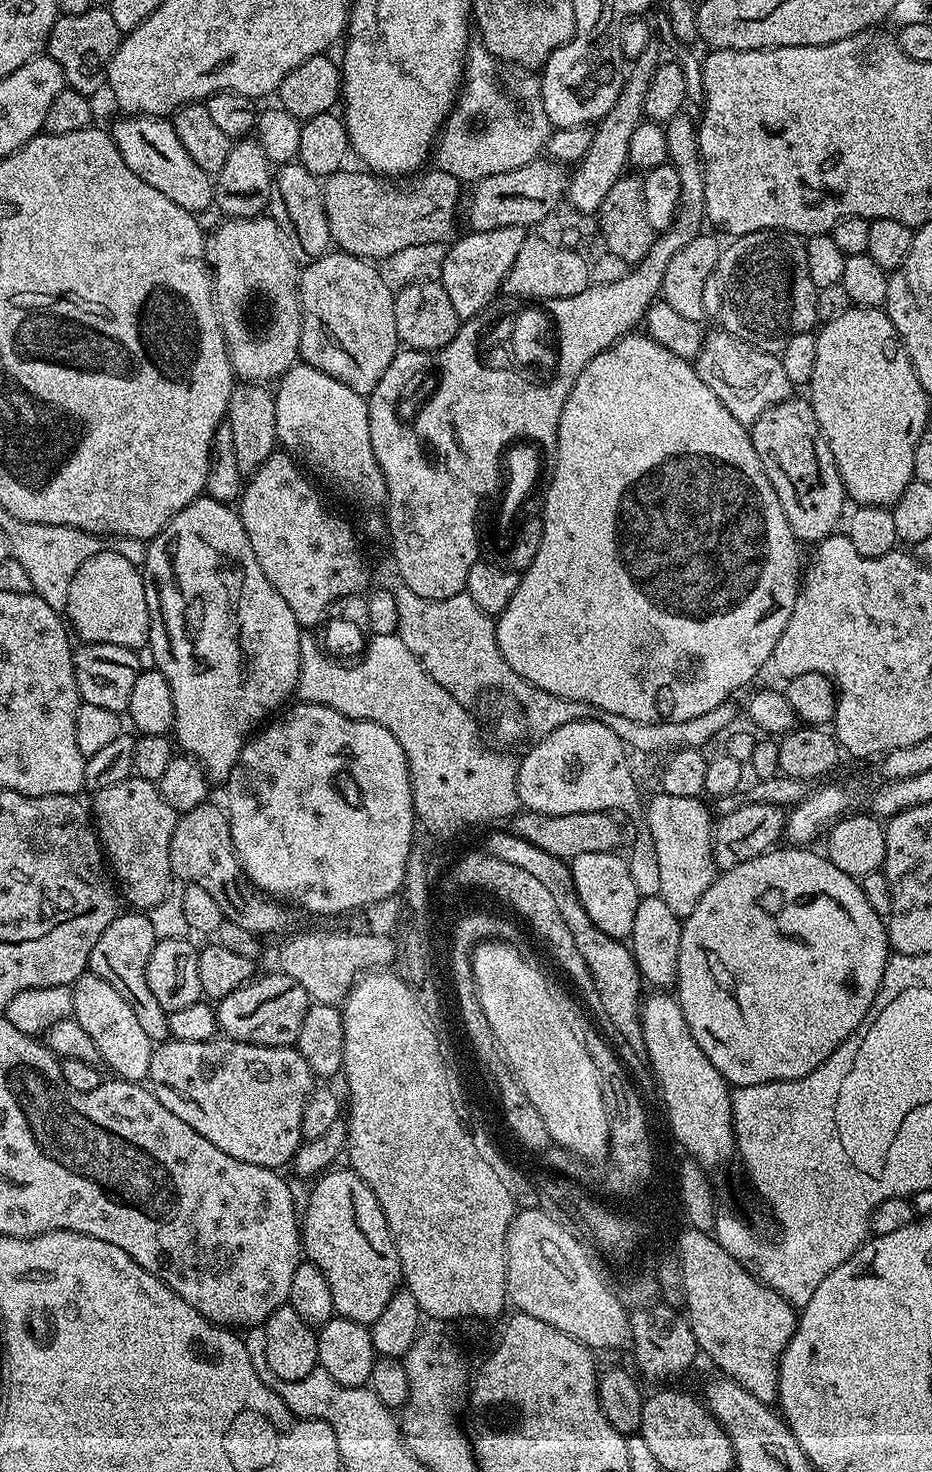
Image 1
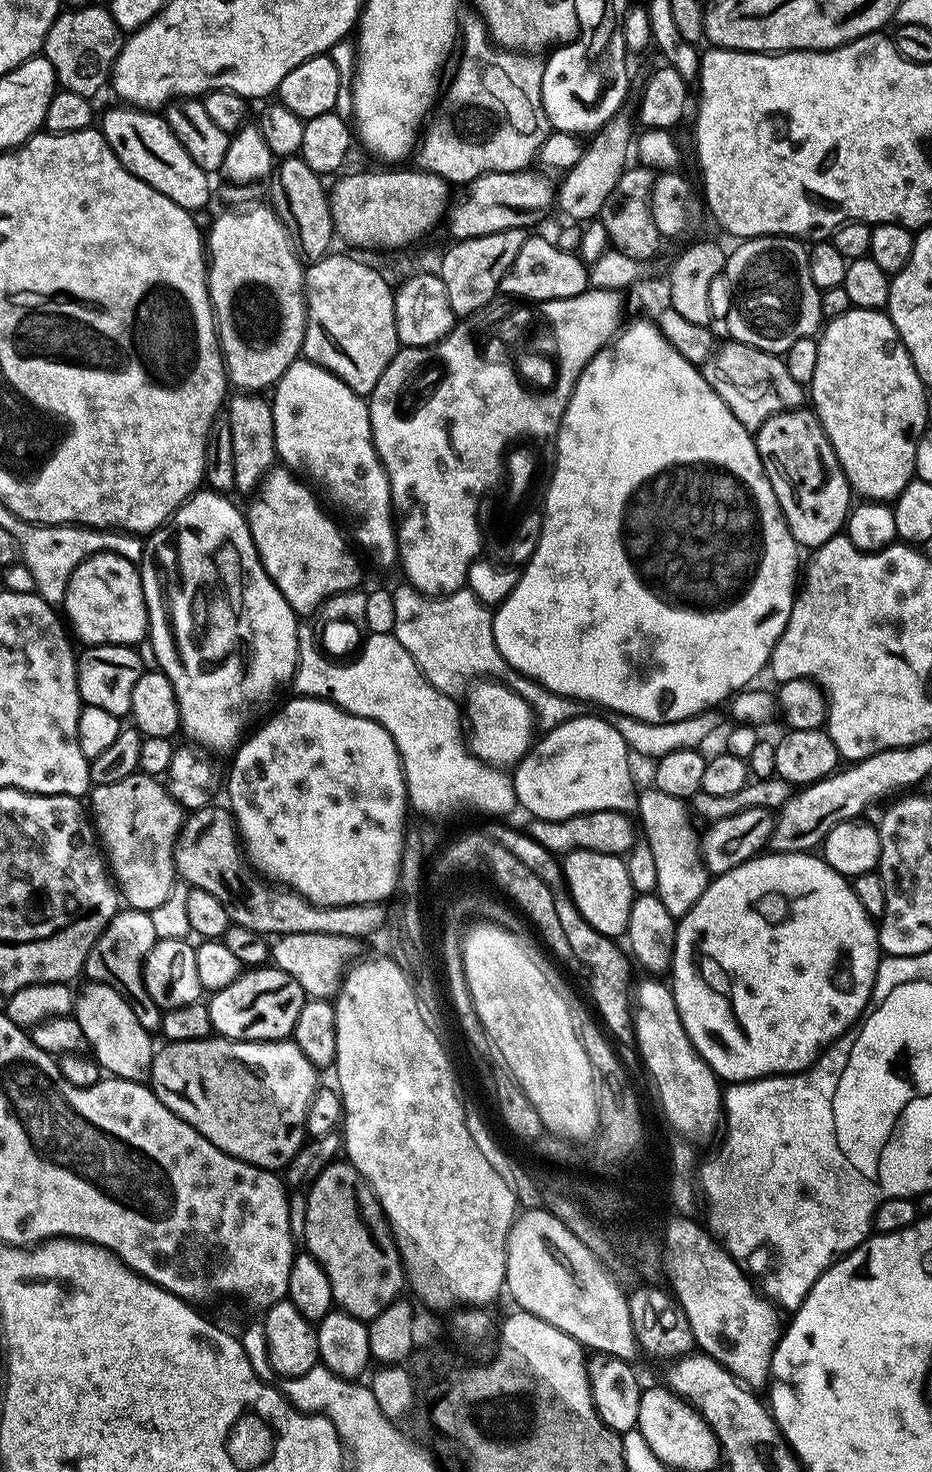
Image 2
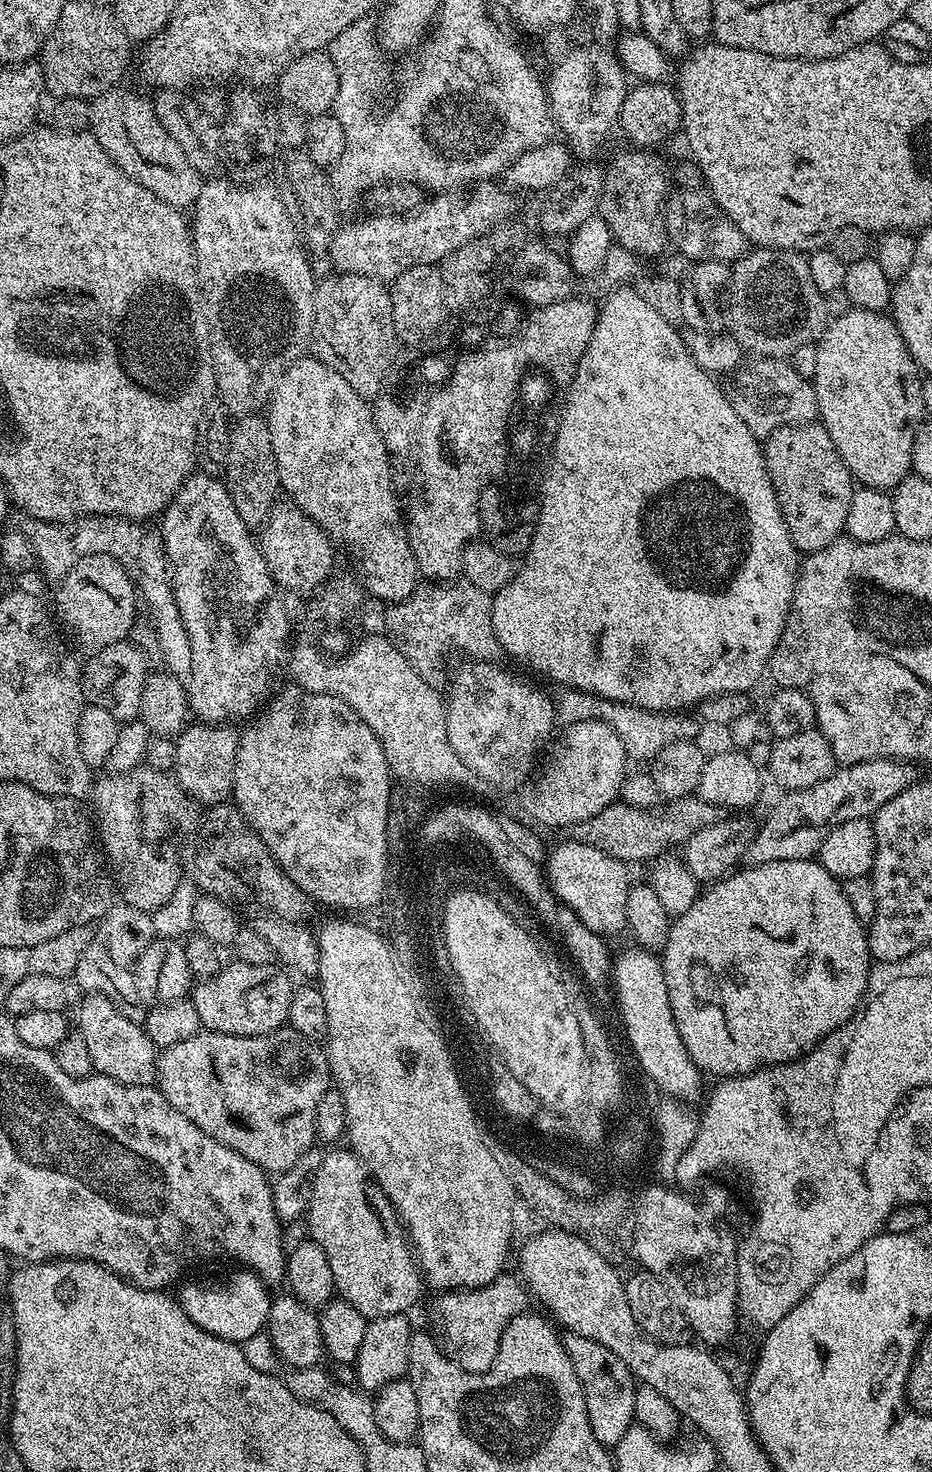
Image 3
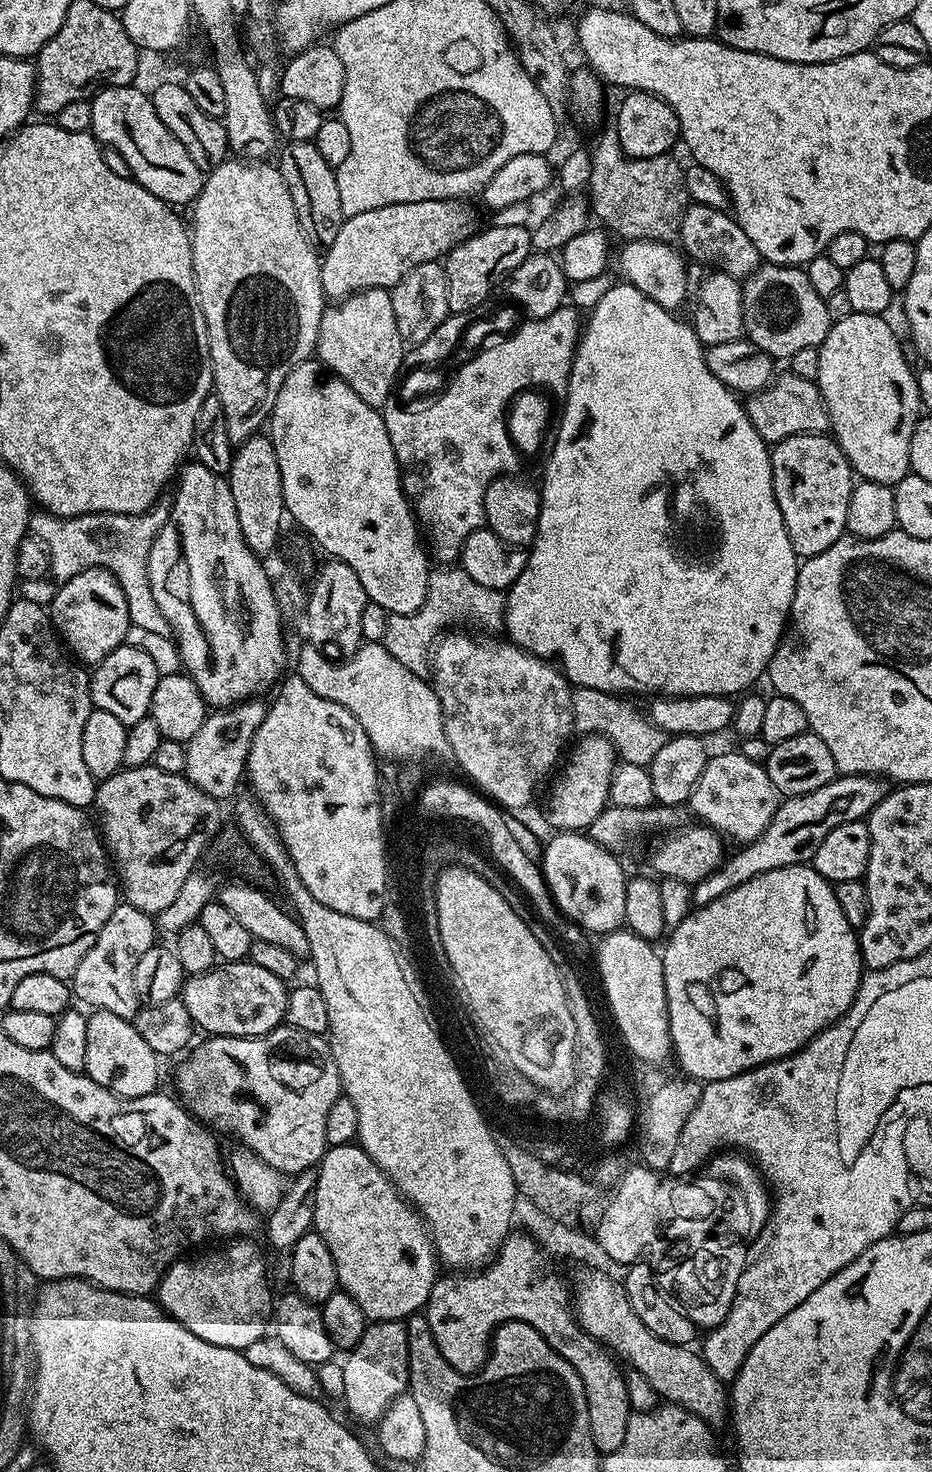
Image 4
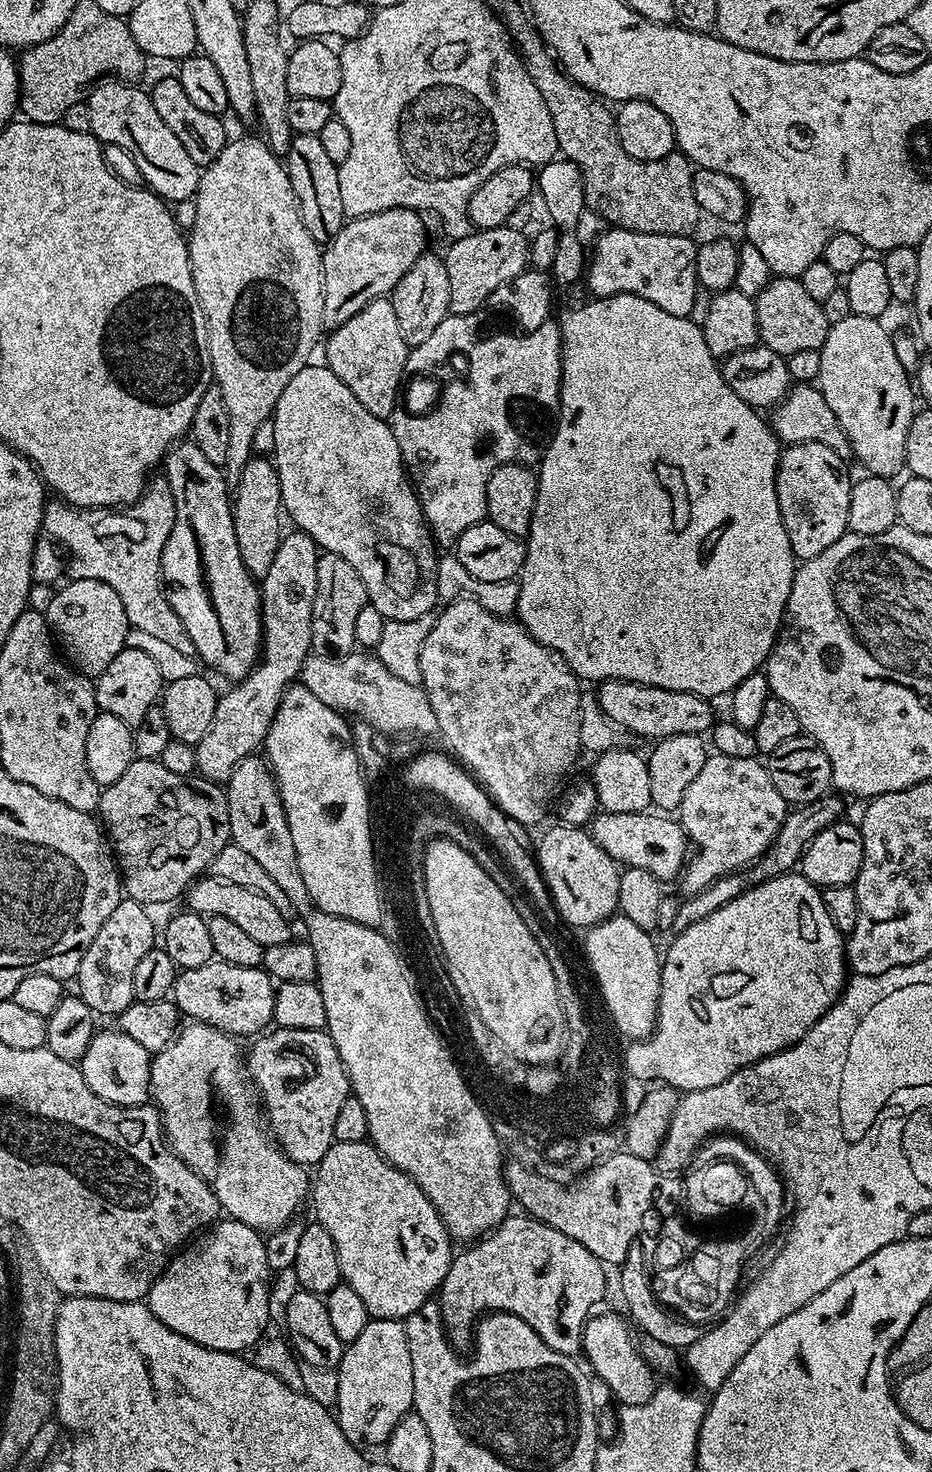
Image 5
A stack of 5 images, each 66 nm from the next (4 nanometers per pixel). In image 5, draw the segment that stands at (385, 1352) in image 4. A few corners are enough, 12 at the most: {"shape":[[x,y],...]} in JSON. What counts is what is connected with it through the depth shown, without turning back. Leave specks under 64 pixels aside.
{"shape":[[369,1319],[335,1371],[334,1415],[382,1446],[413,1411],[403,1320]]}

